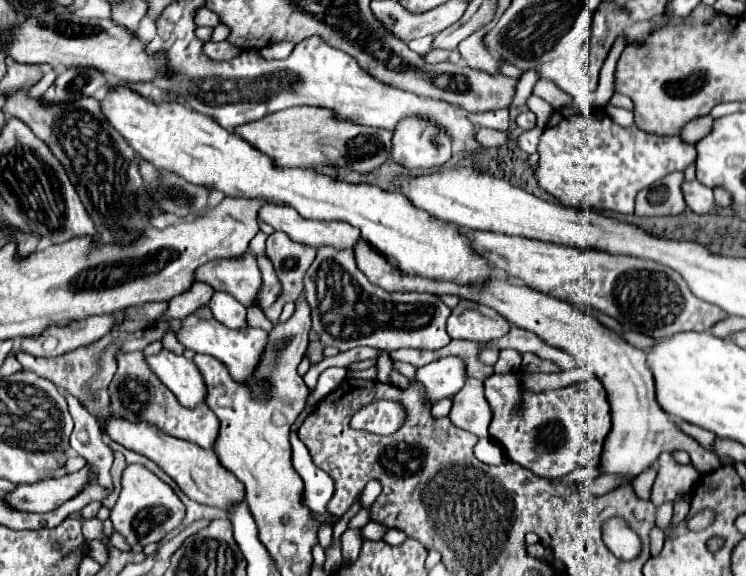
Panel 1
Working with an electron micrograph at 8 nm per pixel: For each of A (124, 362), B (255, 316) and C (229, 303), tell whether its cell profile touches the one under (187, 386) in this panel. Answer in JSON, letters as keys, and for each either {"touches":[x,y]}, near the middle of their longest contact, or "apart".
{"A":{"touches":[168,388]},"B":"apart","C":"apart"}

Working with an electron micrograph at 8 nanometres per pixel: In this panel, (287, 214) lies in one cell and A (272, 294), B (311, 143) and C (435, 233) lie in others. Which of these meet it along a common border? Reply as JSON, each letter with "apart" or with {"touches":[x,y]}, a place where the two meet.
{"A":"apart","B":"apart","C":{"touches":[315,219]}}

